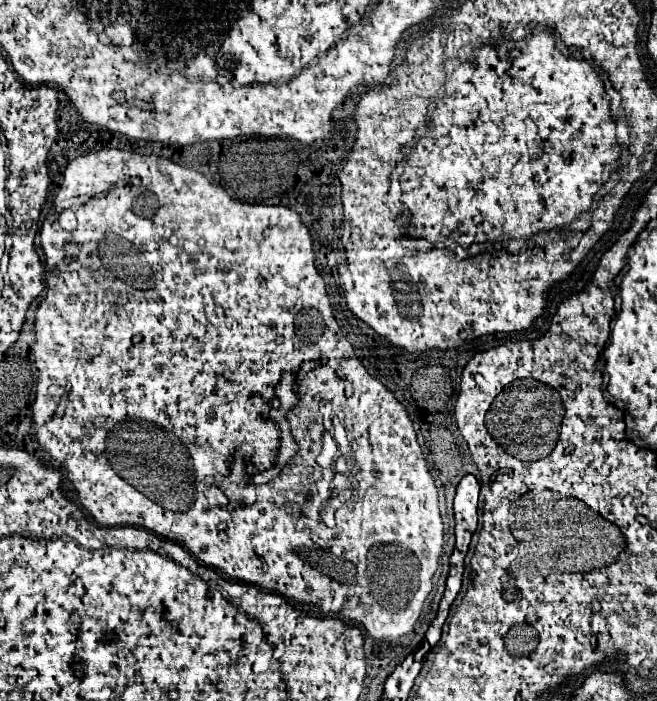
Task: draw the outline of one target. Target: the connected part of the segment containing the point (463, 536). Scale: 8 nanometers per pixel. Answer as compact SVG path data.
M466 474L458 488L456 488L456 496L454 496L454 518L456 518L456 544L454 544L454 552L458 554L466 554L468 552L468 544L470 538L476 530L478 524L478 480L472 474Z

